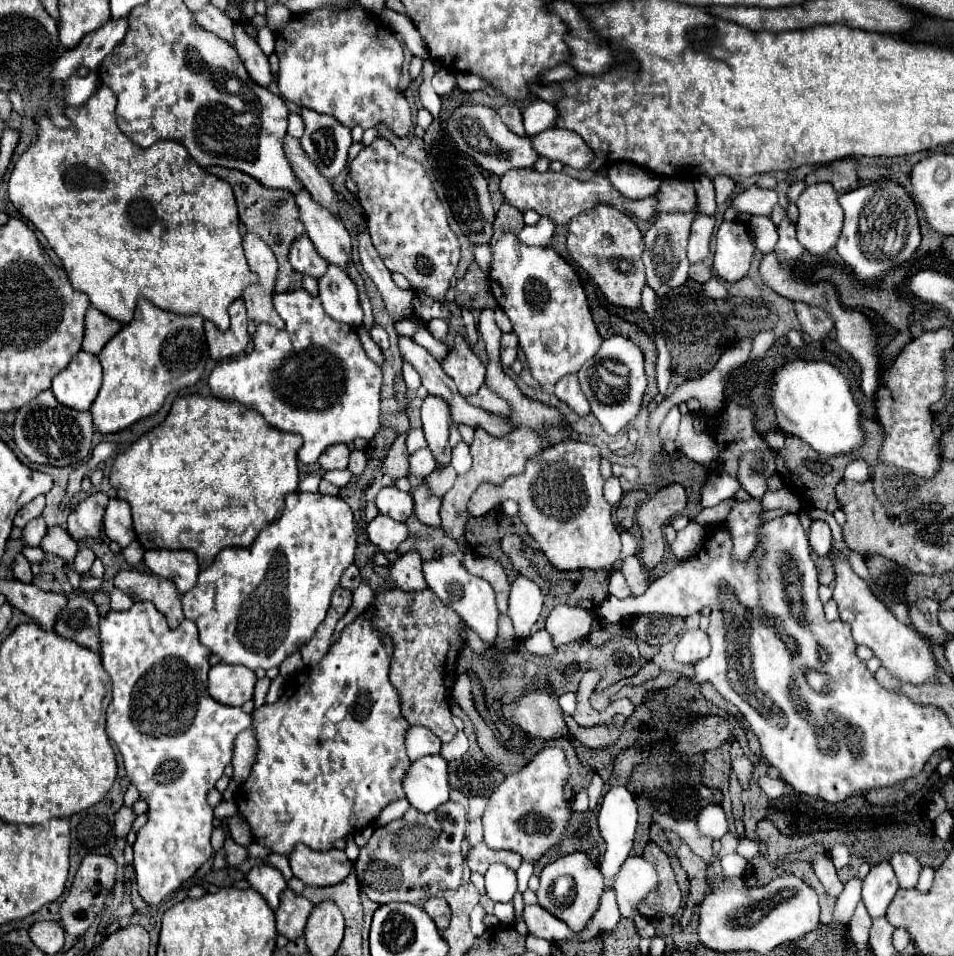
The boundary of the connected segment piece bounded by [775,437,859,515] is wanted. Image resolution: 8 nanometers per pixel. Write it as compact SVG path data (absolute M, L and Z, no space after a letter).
M787 437L787 447L783 447L777 453L775 465L777 465L777 473L781 475L785 485L789 489L793 489L803 503L807 503L811 507L817 507L817 509L825 509L829 515L833 515L839 509L839 501L835 499L835 487L843 479L845 467L853 459L859 459L859 457L849 457L849 455L827 457L827 455L819 455L817 451L807 447L807 443L803 443L801 439Z

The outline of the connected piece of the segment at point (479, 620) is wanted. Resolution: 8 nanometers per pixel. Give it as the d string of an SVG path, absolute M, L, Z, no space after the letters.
M447 555L447 557L441 557L441 559L425 561L423 563L423 575L425 575L425 581L427 581L429 589L447 607L451 607L453 611L457 611L459 617L467 623L469 629L473 629L485 641L493 641L495 639L499 609L495 605L493 589L491 589L491 585L485 579L479 579L479 577L467 573L467 569L463 567L463 563L455 555Z

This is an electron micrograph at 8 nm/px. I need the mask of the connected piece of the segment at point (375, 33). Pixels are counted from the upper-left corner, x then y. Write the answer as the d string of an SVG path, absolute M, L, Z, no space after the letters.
M361 5L355 7L355 9L351 9L351 11L317 9L317 11L311 11L311 13L307 13L307 15L293 15L291 23L289 23L283 31L277 33L275 53L277 53L277 57L279 57L279 73L277 73L279 93L281 93L285 99L293 101L295 105L299 105L299 107L309 107L309 109L313 109L313 111L317 111L317 113L327 113L327 115L335 117L339 123L343 123L343 125L349 127L349 129L353 129L355 125L361 125L363 129L367 129L367 127L373 127L373 125L377 125L377 123L385 123L385 125L389 125L389 127L395 131L395 135L407 135L407 133L409 133L409 129L411 129L411 109L409 109L409 103L405 101L403 93L397 89L399 77L401 77L401 65L403 65L403 47L401 47L401 43L397 41L397 37L391 33L391 29L385 29L385 27L377 21L377 17L369 15Z

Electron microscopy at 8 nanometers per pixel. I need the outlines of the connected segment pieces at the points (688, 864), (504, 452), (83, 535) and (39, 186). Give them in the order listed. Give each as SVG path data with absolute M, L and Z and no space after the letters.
M677 837L671 839L671 845L675 849L675 855L679 857L681 861L681 867L687 871L689 875L689 881L691 881L691 889L689 889L689 897L687 897L687 905L681 913L681 927L687 927L689 921L691 921L691 915L693 915L693 909L697 903L703 901L703 895L707 893L707 863L697 857L683 841L679 841Z
M483 309L481 311L481 317L479 317L479 323L477 323L477 329L485 341L485 349L487 349L487 375L485 375L485 385L495 391L501 399L505 399L511 407L511 413L505 417L505 415L499 415L503 419L509 419L513 423L513 429L507 433L507 435L487 435L487 431L481 431L475 429L475 439L473 439L473 445L471 445L471 455L473 455L473 465L471 465L471 471L463 477L457 477L455 485L447 491L447 495L443 497L443 505L441 505L441 527L443 531L449 531L453 539L459 539L463 537L463 531L465 531L465 523L461 519L457 519L457 513L465 509L471 493L477 489L477 485L481 481L491 481L491 483L501 483L507 475L515 475L515 473L521 473L525 463L529 459L533 459L535 455L539 455L541 451L545 451L547 447L551 447L551 437L549 437L549 431L551 429L557 429L557 431L563 431L563 441L571 441L573 439L573 427L571 423L563 417L563 413L559 413L555 407L549 407L549 405L543 405L539 401L533 401L529 397L525 397L519 387L515 385L515 381L503 371L501 363L499 363L499 339L501 339L501 331L499 327L495 325L495 319L493 319L493 311L491 309Z
M93 493L87 499L83 499L71 513L67 531L75 541L95 539L101 541L103 535L103 513L107 507L109 497L103 493Z
M101 85L83 105L67 107L67 117L71 119L69 129L57 129L47 117L37 117L39 119L39 137L33 141L33 145L21 155L21 159L13 167L13 173L11 173L11 179L9 179L9 199L45 235L45 239L49 241L53 251L63 261L63 269L67 271L69 281L75 287L75 291L87 293L91 305L95 309L103 311L105 315L109 315L111 319L115 319L119 323L129 323L133 319L133 311L137 307L137 301L147 299L153 305L159 305L161 309L167 309L167 311L177 313L177 315L189 315L189 317L191 315L201 315L203 319L213 321L219 331L227 331L229 329L229 313L227 313L229 305L243 295L247 285L257 283L257 275L249 271L245 255L243 255L241 221L239 221L239 215L237 215L231 185L227 181L211 175L203 167L199 167L195 163L195 159L191 159L191 155L187 155L187 149L179 143L175 143L173 139L153 143L147 149L135 145L117 127L115 103L117 103L117 99L115 99L113 91L107 85Z

